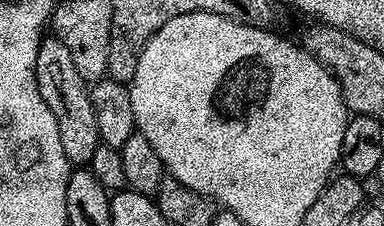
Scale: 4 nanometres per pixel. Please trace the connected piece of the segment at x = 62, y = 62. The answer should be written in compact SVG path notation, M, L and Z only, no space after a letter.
M54 37L41 38L36 62L36 80L38 93L42 93L42 101L50 105L54 121L58 121L62 149L69 164L87 165L94 157L94 149L101 144L98 121L94 121L94 105L89 84L85 83L82 73L74 69L74 61L70 58L66 45L62 45L62 41Z

